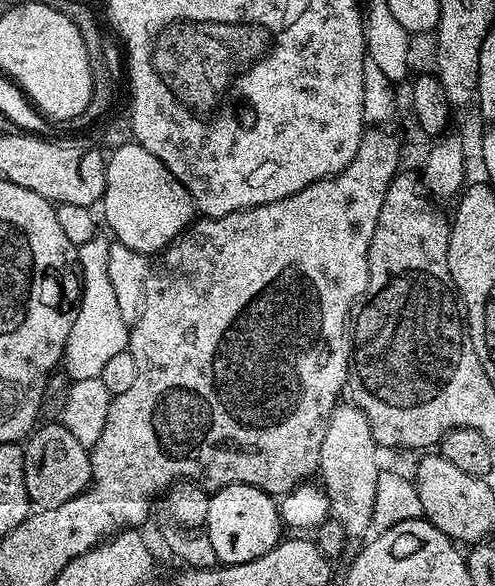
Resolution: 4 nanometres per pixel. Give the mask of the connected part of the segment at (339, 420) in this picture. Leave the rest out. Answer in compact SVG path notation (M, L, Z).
M339 403L334 413L330 415L330 425L324 434L324 446L320 446L318 472L320 477L322 476L320 484L330 503L333 519L342 523L344 534L350 542L358 539L361 541L367 535L365 532L371 531L372 528L379 472L376 464L378 448L368 426L368 418L364 418L357 404Z

